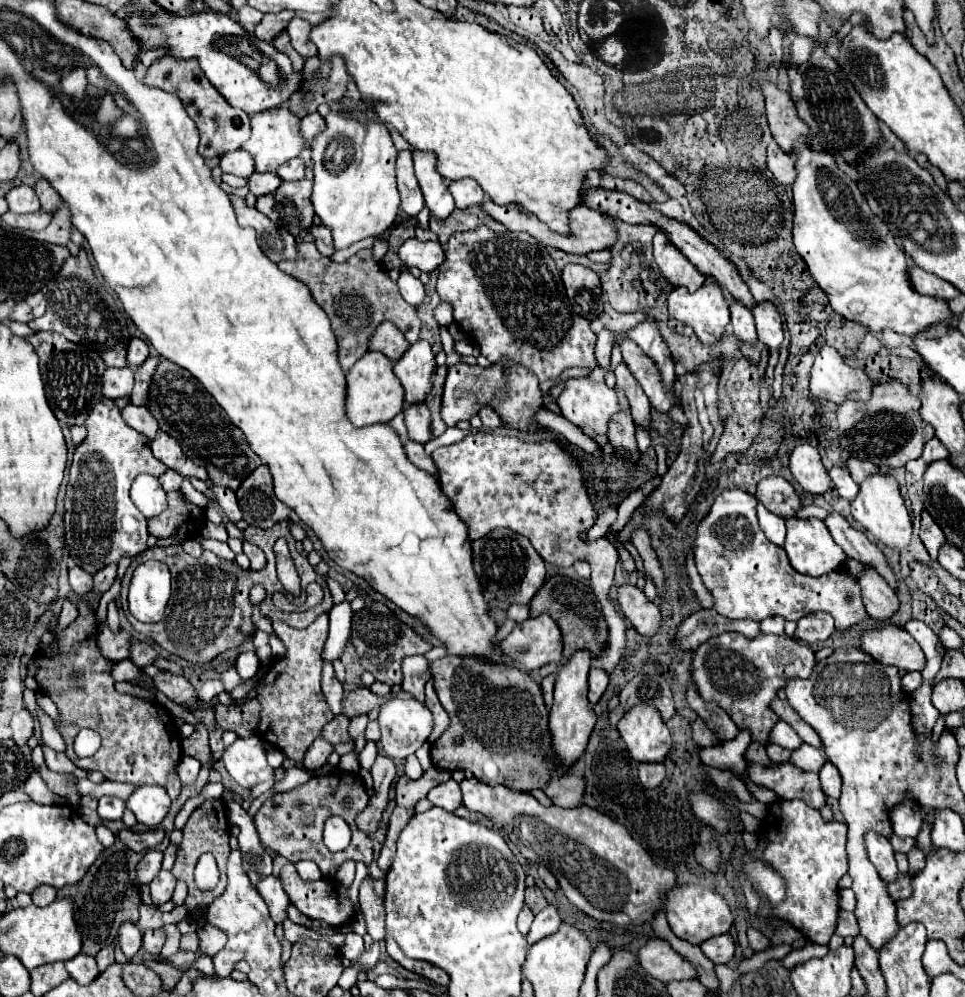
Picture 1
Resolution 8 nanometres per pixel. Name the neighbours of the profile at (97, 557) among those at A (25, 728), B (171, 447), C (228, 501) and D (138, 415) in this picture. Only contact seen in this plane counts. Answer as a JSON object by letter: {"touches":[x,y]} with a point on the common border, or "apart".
{"A":"apart","B":{"touches":[156,457]},"C":"apart","D":{"touches":[134,428]}}

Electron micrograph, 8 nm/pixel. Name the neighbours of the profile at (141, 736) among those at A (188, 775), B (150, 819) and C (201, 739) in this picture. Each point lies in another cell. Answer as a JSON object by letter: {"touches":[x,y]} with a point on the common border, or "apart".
{"A":{"touches":[177,762]},"B":{"touches":[151,784]},"C":{"touches":[181,746]}}

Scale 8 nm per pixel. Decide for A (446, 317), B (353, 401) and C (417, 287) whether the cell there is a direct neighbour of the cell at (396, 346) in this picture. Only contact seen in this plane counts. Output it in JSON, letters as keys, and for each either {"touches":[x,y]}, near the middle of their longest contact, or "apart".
{"A":"apart","B":{"touches":[382,354]},"C":"apart"}

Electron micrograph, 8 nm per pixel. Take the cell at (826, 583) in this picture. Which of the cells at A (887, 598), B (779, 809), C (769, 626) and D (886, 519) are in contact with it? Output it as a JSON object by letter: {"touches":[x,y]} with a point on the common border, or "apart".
{"A":{"touches":[862,598]},"B":"apart","C":{"touches":[774,615]},"D":"apart"}

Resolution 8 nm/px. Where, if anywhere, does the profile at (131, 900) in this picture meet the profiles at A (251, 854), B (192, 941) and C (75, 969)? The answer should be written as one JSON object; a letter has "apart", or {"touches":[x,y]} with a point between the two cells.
{"A":"apart","B":"apart","C":{"touches":[87,954]}}

